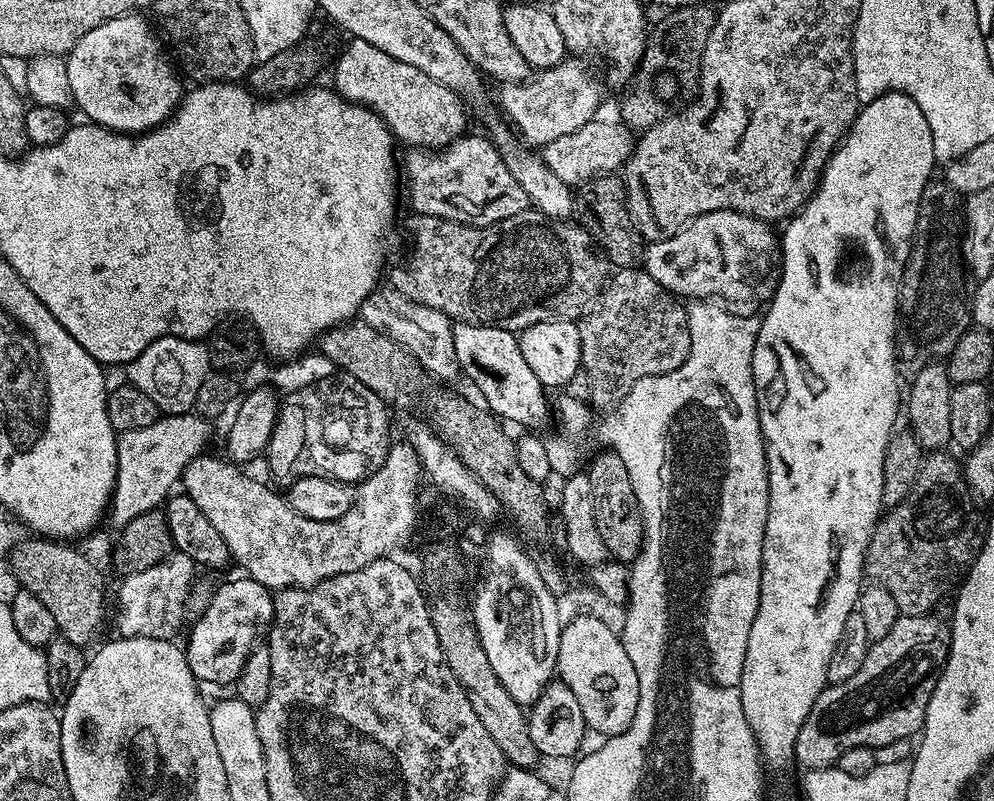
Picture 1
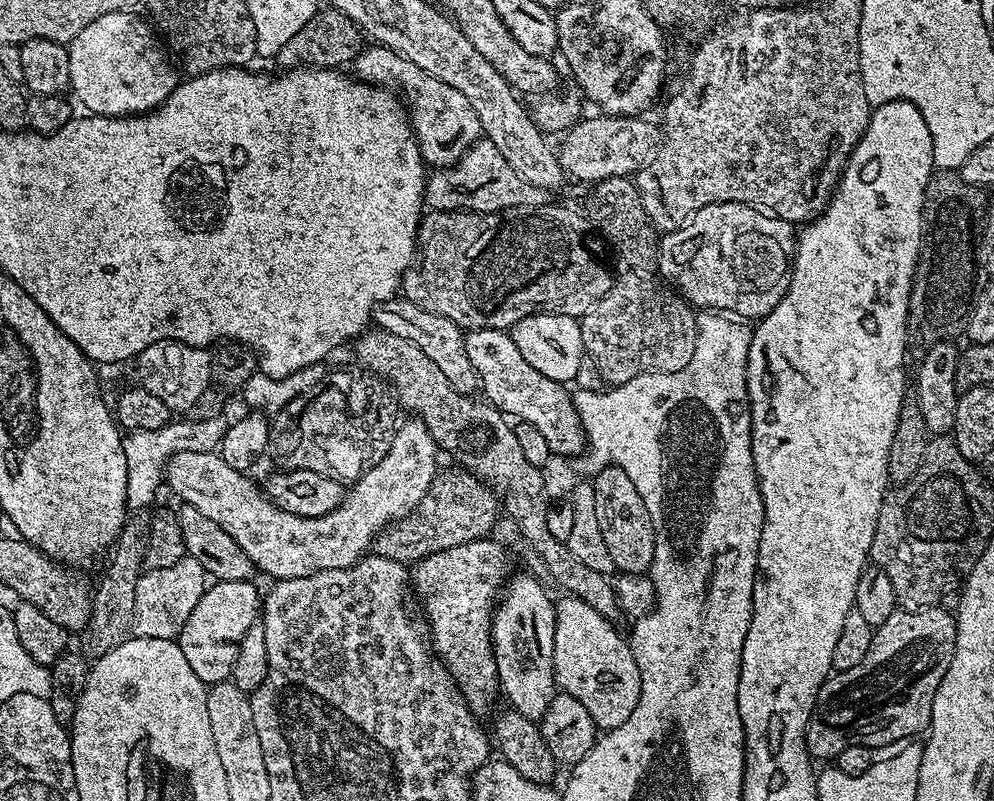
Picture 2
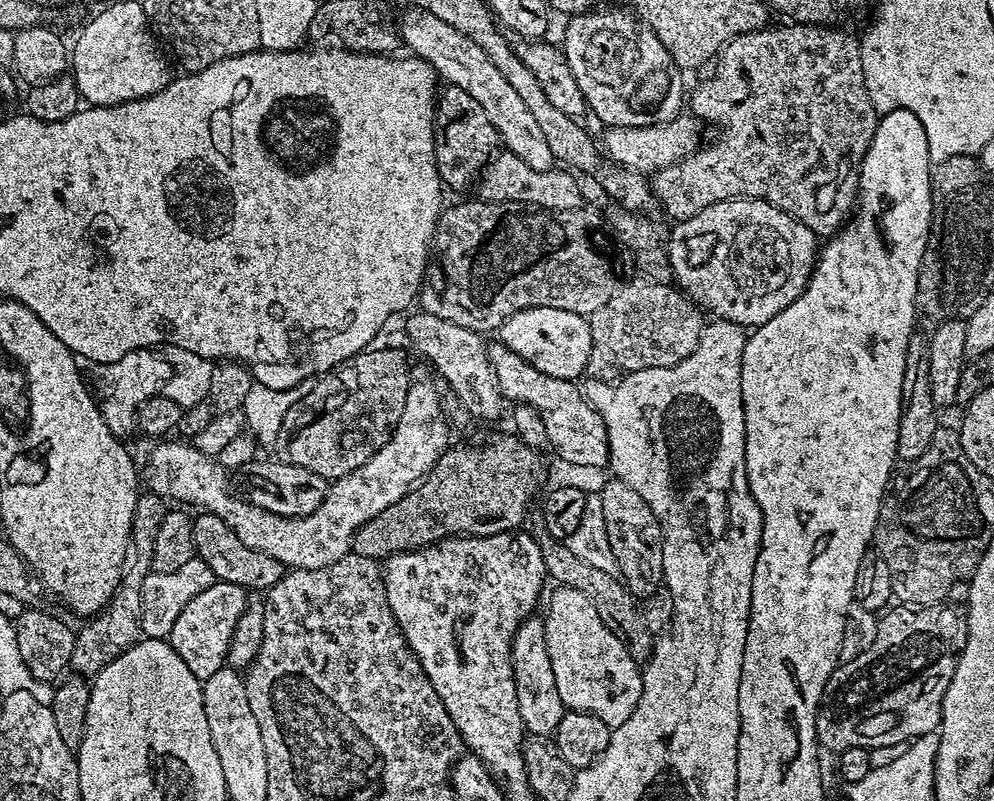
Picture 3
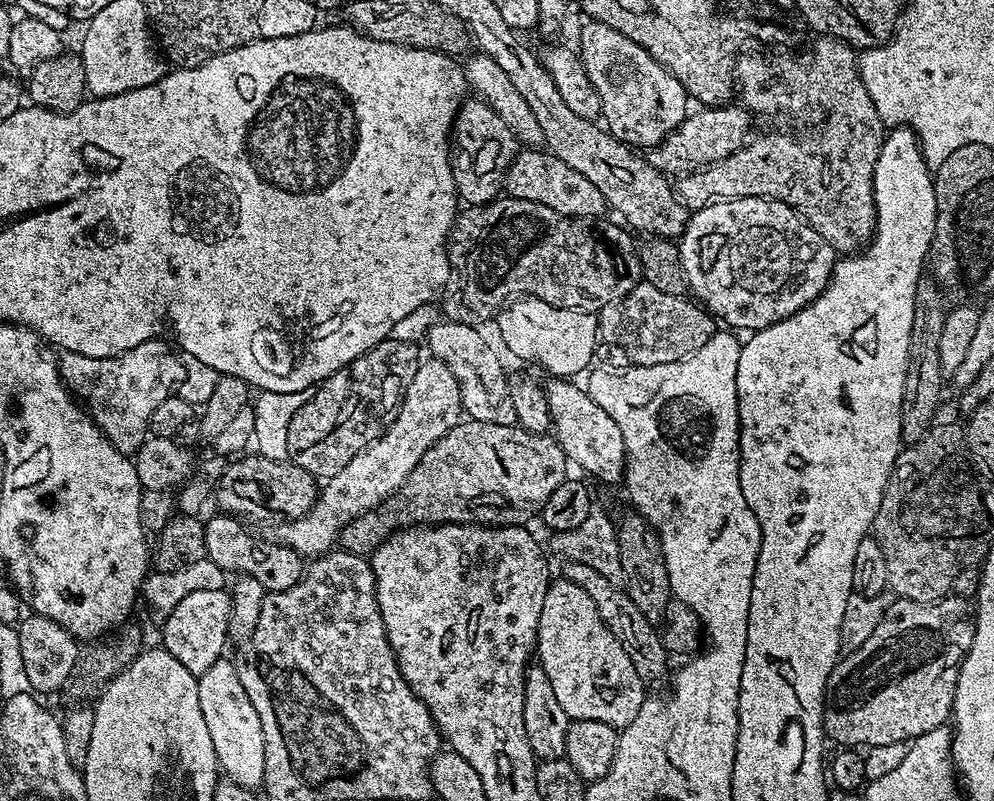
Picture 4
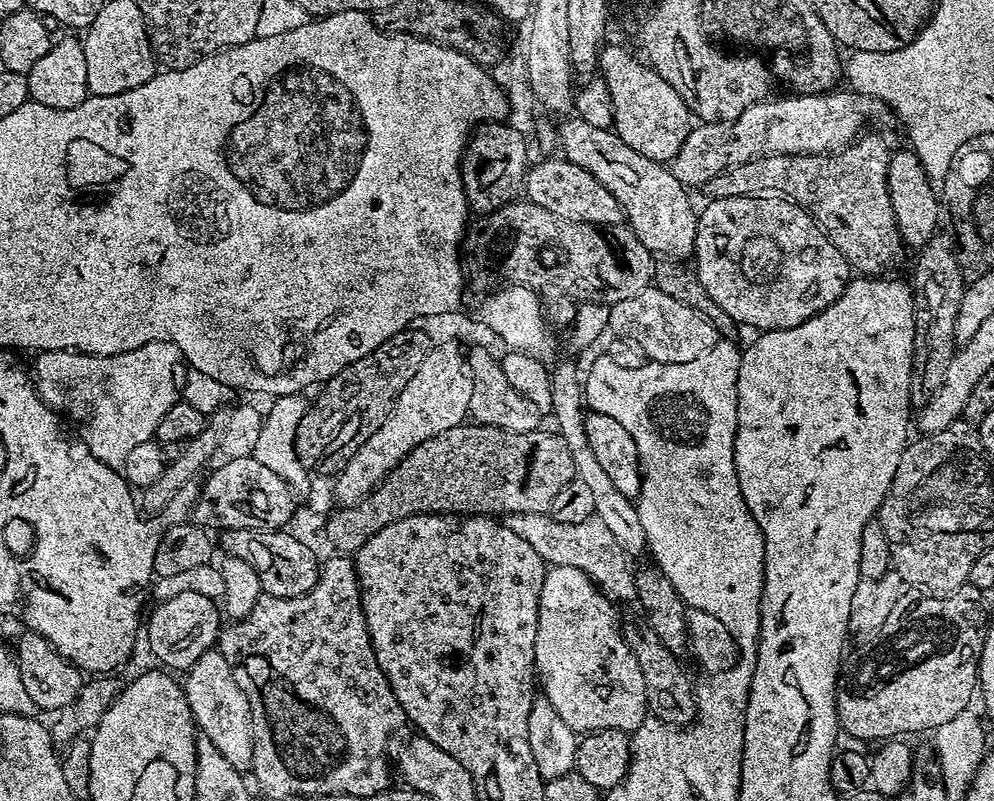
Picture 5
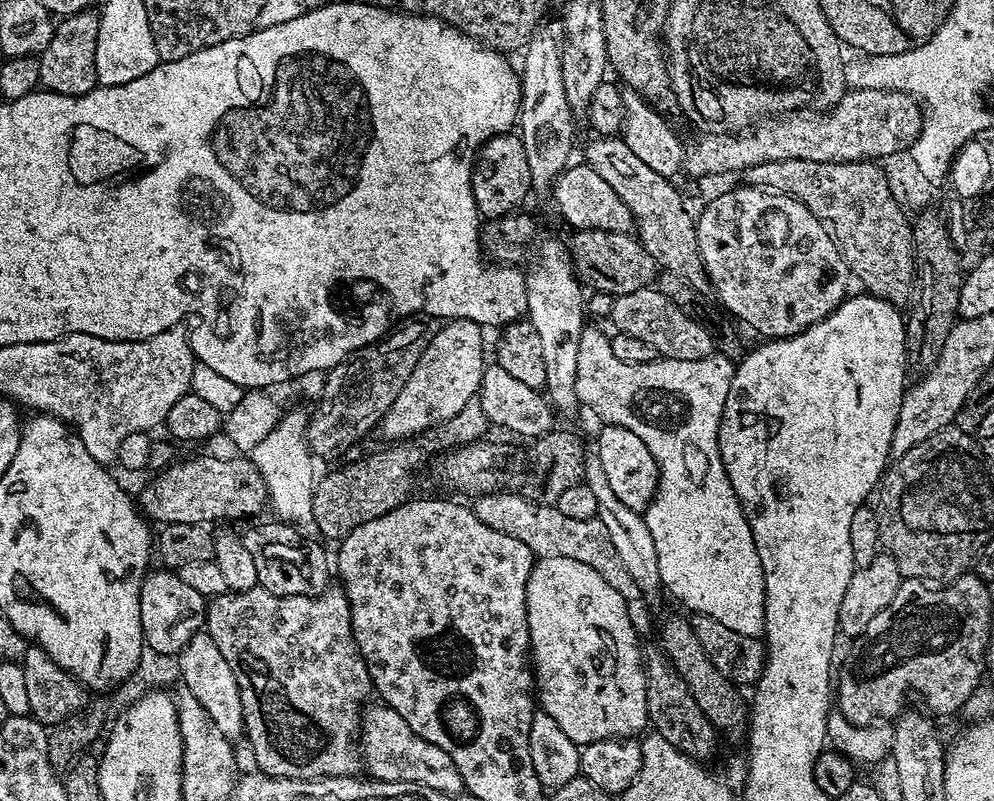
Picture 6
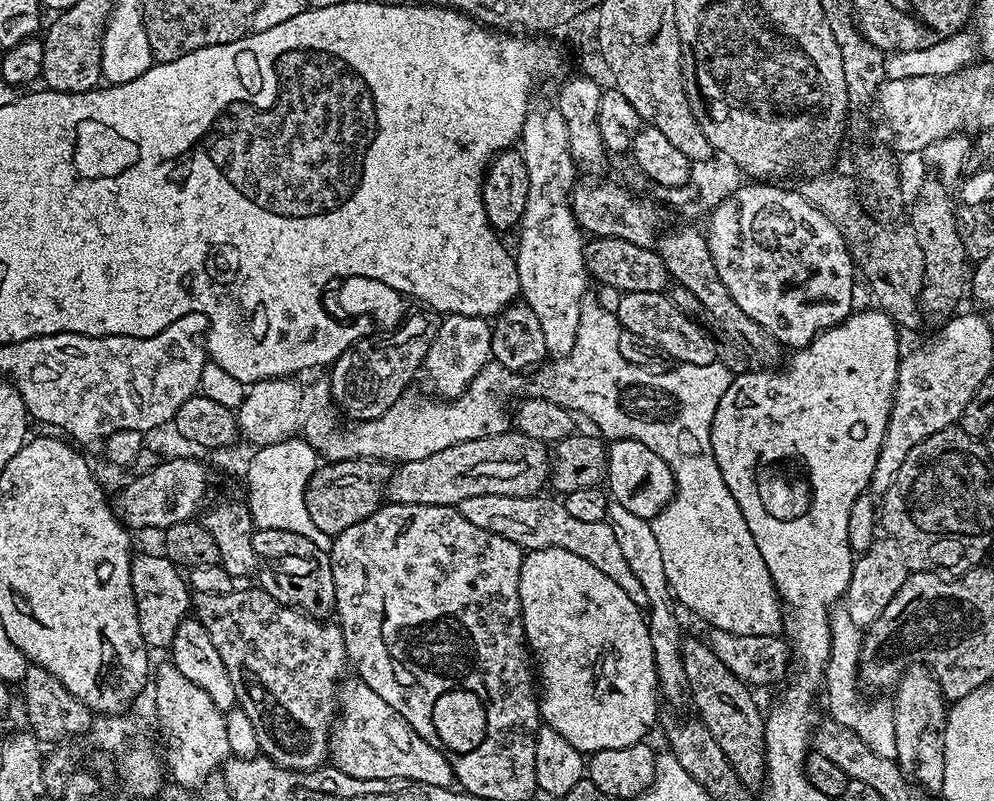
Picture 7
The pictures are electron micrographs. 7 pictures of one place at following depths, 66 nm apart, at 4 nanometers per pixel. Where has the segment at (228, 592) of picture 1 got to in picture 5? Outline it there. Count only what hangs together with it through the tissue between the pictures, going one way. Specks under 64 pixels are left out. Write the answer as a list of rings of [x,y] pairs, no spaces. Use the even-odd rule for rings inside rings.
[[[182,592],[173,596],[164,596],[161,604],[146,620],[146,636],[152,652],[169,669],[187,670],[202,654],[209,651],[219,641],[222,627],[222,612],[217,601],[206,594]]]

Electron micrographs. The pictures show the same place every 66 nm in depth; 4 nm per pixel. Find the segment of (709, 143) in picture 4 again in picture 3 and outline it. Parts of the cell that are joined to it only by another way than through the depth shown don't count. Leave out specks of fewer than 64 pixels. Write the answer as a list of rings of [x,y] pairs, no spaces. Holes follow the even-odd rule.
[[[681,114],[664,124],[651,124],[641,128],[608,128],[604,144],[602,140],[602,148],[611,163],[628,168],[631,172],[652,174],[694,154],[702,144],[700,128],[702,129],[702,121],[691,114]]]

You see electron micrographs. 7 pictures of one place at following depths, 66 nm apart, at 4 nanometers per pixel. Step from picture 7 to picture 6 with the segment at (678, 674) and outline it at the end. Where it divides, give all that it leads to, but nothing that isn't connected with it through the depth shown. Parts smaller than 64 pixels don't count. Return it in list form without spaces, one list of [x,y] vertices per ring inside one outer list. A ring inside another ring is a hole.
[[[594,454],[585,455],[582,482],[590,486],[590,490],[594,490],[594,498],[598,501],[597,517],[610,533],[610,542],[614,542],[614,550],[618,550],[618,558],[622,558],[622,566],[626,566],[630,578],[638,582],[643,603],[662,603],[666,600],[666,592],[658,570],[658,550],[654,546],[654,537],[651,536],[650,529],[646,527],[643,515],[630,510],[630,506],[626,506],[615,496],[614,489],[610,487],[610,481],[606,478],[602,458]]]

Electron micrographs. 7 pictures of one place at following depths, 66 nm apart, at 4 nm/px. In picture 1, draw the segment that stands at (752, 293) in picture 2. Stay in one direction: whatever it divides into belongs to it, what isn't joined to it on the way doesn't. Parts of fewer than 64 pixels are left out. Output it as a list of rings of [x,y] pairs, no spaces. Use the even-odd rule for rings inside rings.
[[[714,210],[710,214],[702,214],[697,220],[691,220],[680,232],[649,243],[644,249],[642,268],[643,271],[650,274],[650,278],[654,278],[654,282],[658,282],[658,286],[662,286],[677,298],[685,298],[684,296],[692,296],[688,298],[724,298],[720,296],[728,296],[731,292],[753,292],[756,296],[768,298],[775,292],[778,279],[778,236],[777,233],[776,236],[772,233],[772,228],[773,225],[769,221],[759,220],[756,216],[747,216],[734,210]]]

